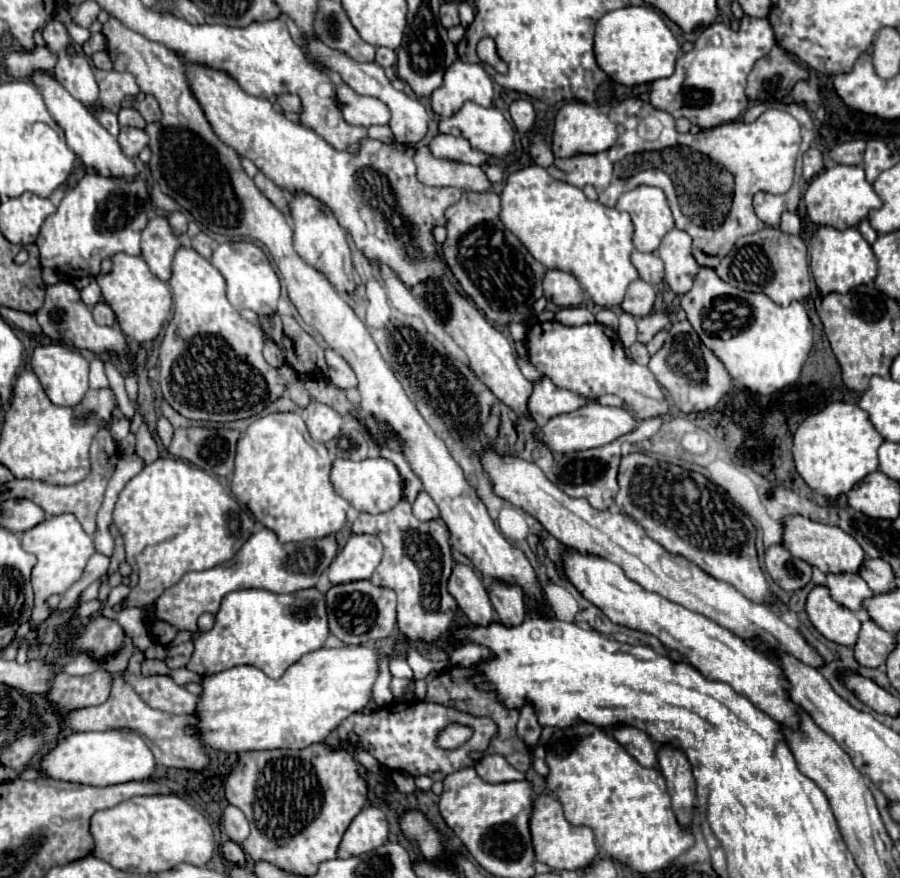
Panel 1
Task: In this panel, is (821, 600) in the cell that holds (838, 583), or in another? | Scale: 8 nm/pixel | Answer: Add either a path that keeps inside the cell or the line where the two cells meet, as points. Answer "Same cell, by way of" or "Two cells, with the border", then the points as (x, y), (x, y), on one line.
Two cells, with the border (827, 586), (830, 589), (832, 598), (838, 604), (842, 604), (843, 607), (855, 612)

